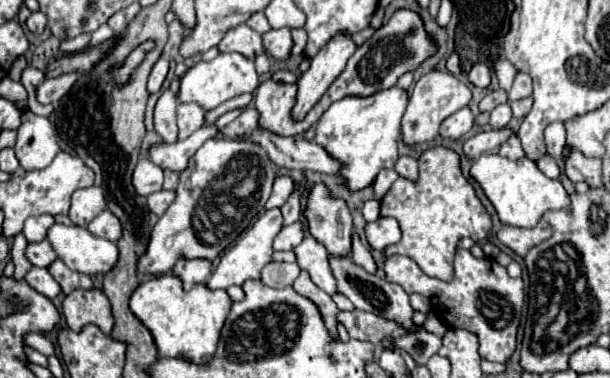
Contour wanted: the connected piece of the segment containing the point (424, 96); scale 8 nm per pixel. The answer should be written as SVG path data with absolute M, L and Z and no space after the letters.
M429 71L427 75L423 75L409 97L409 105L407 111L403 115L403 123L401 123L401 139L405 145L415 145L415 143L427 143L433 141L439 133L439 125L443 123L443 119L447 119L451 113L459 111L461 107L469 105L471 101L471 89L461 83L453 73L443 73L443 71Z

